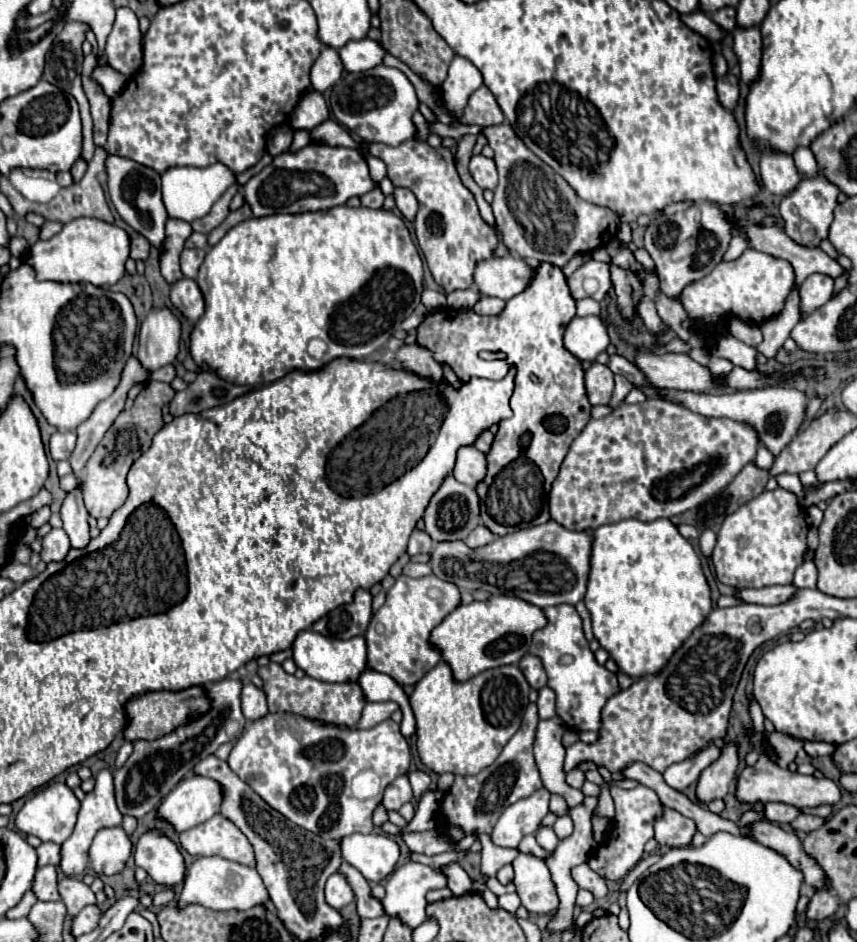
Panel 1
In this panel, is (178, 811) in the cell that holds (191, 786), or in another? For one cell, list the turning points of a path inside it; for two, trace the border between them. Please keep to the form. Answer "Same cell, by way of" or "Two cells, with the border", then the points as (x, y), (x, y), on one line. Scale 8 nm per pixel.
Same cell, by way of (178, 795)

